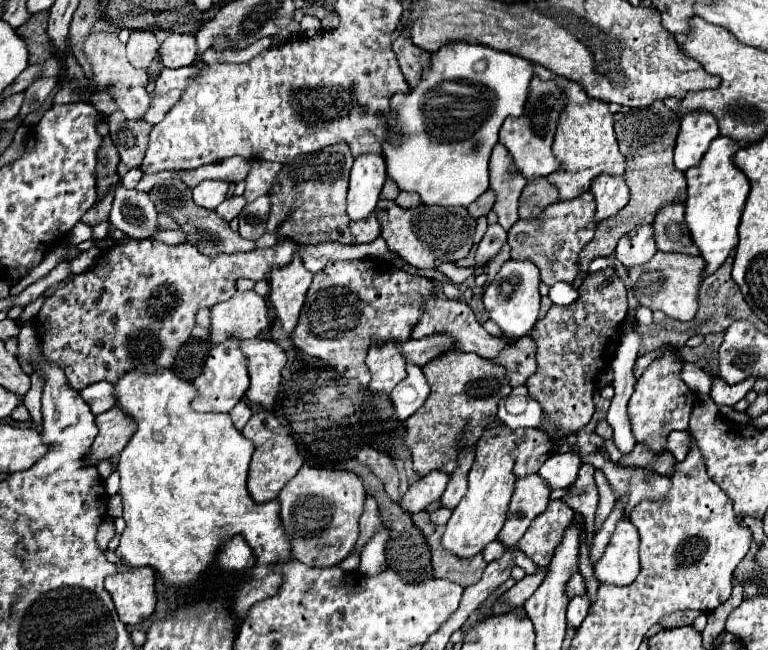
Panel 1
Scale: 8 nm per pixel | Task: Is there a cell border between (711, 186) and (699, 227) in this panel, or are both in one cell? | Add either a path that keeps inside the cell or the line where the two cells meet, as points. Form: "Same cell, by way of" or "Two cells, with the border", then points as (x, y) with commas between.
Same cell, by way of (698, 207)

